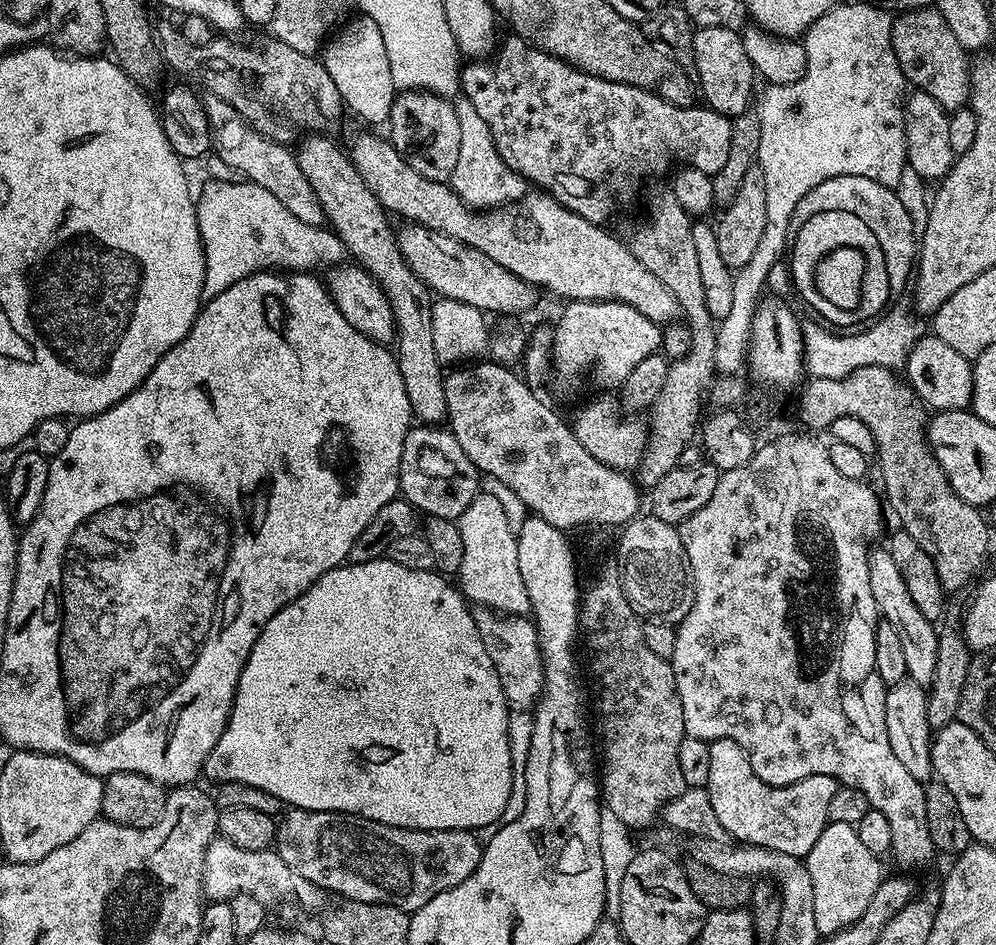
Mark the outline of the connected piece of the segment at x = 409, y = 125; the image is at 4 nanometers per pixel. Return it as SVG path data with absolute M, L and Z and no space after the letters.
M404 90L395 97L392 104L390 127L392 145L400 151L400 155L410 167L416 168L422 178L430 178L441 182L451 181L454 166L458 166L458 146L462 142L462 134L458 130L458 114L455 103L451 99L437 96L423 90Z

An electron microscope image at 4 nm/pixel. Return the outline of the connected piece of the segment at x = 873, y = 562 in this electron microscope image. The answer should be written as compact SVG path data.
M869 547L868 569L870 570L870 594L874 594L876 611L883 619L890 622L890 626L894 626L894 630L898 630L898 635L902 638L902 654L906 657L906 670L908 671L907 679L925 686L931 685L934 678L934 662L938 658L938 642L940 641L937 625L928 620L926 614L922 614L922 610L918 610L918 606L914 606L914 600L910 598L910 592L906 590L906 582L902 582L901 571L895 565L894 558L888 553L887 547Z

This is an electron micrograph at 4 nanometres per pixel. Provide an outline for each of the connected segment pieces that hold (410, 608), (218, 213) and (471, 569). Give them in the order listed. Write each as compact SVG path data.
M387 558L371 560L365 564L345 562L339 568L322 574L322 578L318 578L318 582L314 582L314 586L310 586L310 590L306 590L301 596L294 598L294 602L290 602L282 610L278 610L278 614L274 614L274 618L270 618L270 622L266 622L262 634L258 634L258 642L254 642L254 650L250 650L250 658L244 664L240 681L236 687L236 696L232 700L232 713L228 716L228 725L226 730L222 730L222 738L218 738L214 750L210 750L210 754L206 758L203 775L209 776L212 780L220 780L219 782L237 780L246 786L254 786L258 790L278 798L281 805L293 808L305 808L315 812L345 812L348 816L363 816L364 819L373 820L379 824L410 830L462 830L463 828L475 830L482 826L496 824L502 810L506 810L506 802L510 802L512 763L510 762L510 742L508 741L509 711L510 705L504 699L504 691L498 674L494 670L494 662L490 662L490 654L486 654L486 646L478 634L478 626L472 617L472 608L455 583L449 582L435 570L431 572L406 570L406 566L398 566L398 562Z
M232 178L236 180L208 180L198 188L198 199L196 205L196 221L200 231L200 240L204 243L204 285L202 286L202 297L205 301L212 300L222 290L234 286L234 282L242 282L242 278L252 276L255 272L266 272L269 270L292 270L304 260L304 252L296 248L296 240L300 244L308 243L309 269L316 268L324 260L324 244L333 242L334 236L327 227L315 228L306 222L298 222L270 190L263 186L252 183L251 180L243 178Z
M481 490L458 517L462 534L462 566L458 584L473 605L500 614L524 614L529 611L526 586L518 571L518 546L514 526L506 518L495 491Z

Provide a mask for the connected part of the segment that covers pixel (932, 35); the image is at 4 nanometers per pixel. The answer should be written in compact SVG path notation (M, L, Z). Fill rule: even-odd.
M935 7L902 12L892 24L892 49L900 68L913 89L925 92L945 110L963 108L972 94L972 68L969 53L954 38L946 19Z

